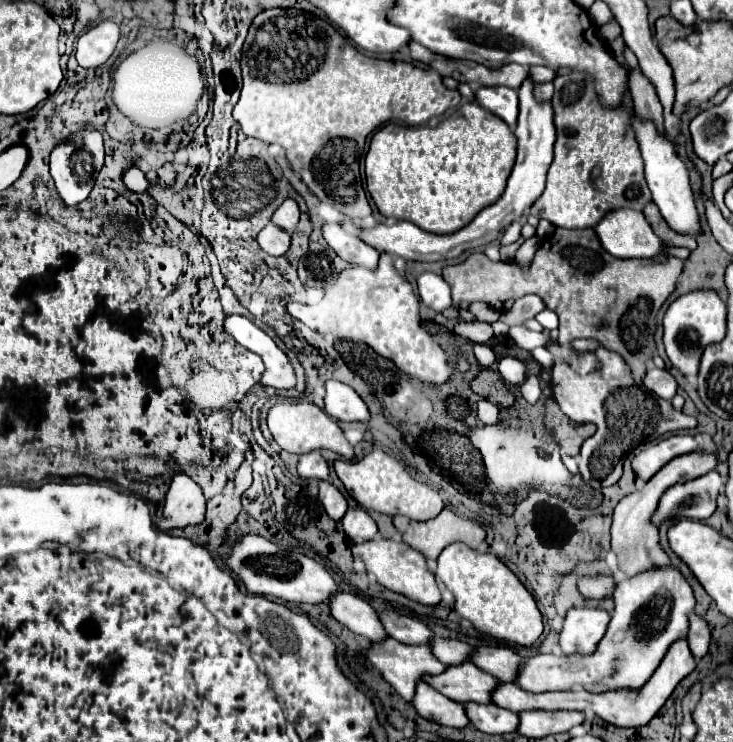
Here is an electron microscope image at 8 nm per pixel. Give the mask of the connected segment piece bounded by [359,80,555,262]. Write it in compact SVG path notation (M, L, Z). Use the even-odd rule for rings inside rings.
M525 80L523 86L519 88L519 120L517 120L517 128L515 128L517 162L515 162L513 172L507 180L507 188L505 188L503 196L495 204L483 208L475 216L475 220L471 220L465 228L461 228L453 234L445 234L445 236L431 234L431 232L425 232L425 230L417 228L411 222L399 220L391 226L377 224L373 228L361 228L359 238L365 244L371 244L373 248L377 248L379 252L401 256L405 260L419 260L419 262L449 260L449 258L457 258L465 250L473 250L473 248L491 244L499 236L501 230L505 230L513 220L523 216L527 212L527 208L541 196L541 192L545 188L545 174L547 174L549 164L553 160L553 142L555 142L553 110L551 110L549 102L547 104L535 102L535 98L531 94L531 88L533 88L531 80Z

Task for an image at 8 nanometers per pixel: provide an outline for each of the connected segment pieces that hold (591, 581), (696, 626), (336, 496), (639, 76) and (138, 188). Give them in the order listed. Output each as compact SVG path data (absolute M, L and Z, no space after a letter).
M597 574L597 576L581 576L577 580L577 590L589 600L605 600L611 598L617 588L617 582L611 574Z
M691 614L689 616L691 620L691 626L689 626L689 634L687 634L687 640L689 640L689 648L693 652L695 658L701 658L707 654L707 648L709 648L709 640L711 640L711 632L709 632L709 626L707 626L707 620L701 618L699 614Z
M319 480L319 500L333 520L341 520L345 516L347 500L333 484Z
M631 68L629 78L631 78L631 96L633 96L635 110L639 110L639 116L653 120L661 128L661 132L665 132L663 106L659 104L659 96L655 96L655 86L645 80L645 76L643 76L643 72L639 72L639 68Z
M129 168L123 174L123 182L133 192L149 192L149 186L151 186L151 182L147 180L147 176L143 172L139 172L139 168Z

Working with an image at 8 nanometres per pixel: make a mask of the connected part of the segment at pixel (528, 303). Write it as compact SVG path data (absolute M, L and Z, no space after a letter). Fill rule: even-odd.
M523 296L523 298L518 299L511 310L503 312L501 320L509 326L515 326L515 324L523 324L525 320L529 318L535 318L541 310L545 308L545 302L539 298L539 296Z

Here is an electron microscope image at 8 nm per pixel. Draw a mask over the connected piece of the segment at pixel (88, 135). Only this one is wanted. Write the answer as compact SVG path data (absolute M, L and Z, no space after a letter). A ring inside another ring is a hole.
M87 124L81 130L69 134L69 138L51 152L51 160L49 160L51 176L55 180L59 196L63 198L63 202L67 206L75 206L89 196L89 192L95 184L95 178L97 178L99 170L103 168L103 158L105 158L103 136L97 128L91 128Z

